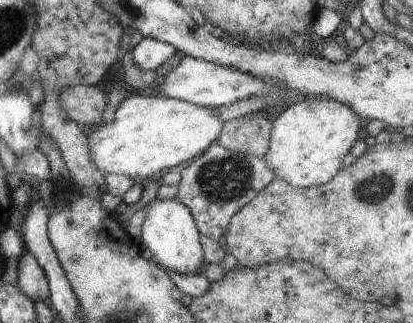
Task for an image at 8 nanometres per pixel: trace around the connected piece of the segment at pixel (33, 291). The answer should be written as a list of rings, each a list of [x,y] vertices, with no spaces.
[[[30,253],[20,254],[17,265],[18,281],[16,286],[24,292],[32,302],[36,298],[46,300],[50,296],[48,280],[44,270],[38,266],[36,258]]]

